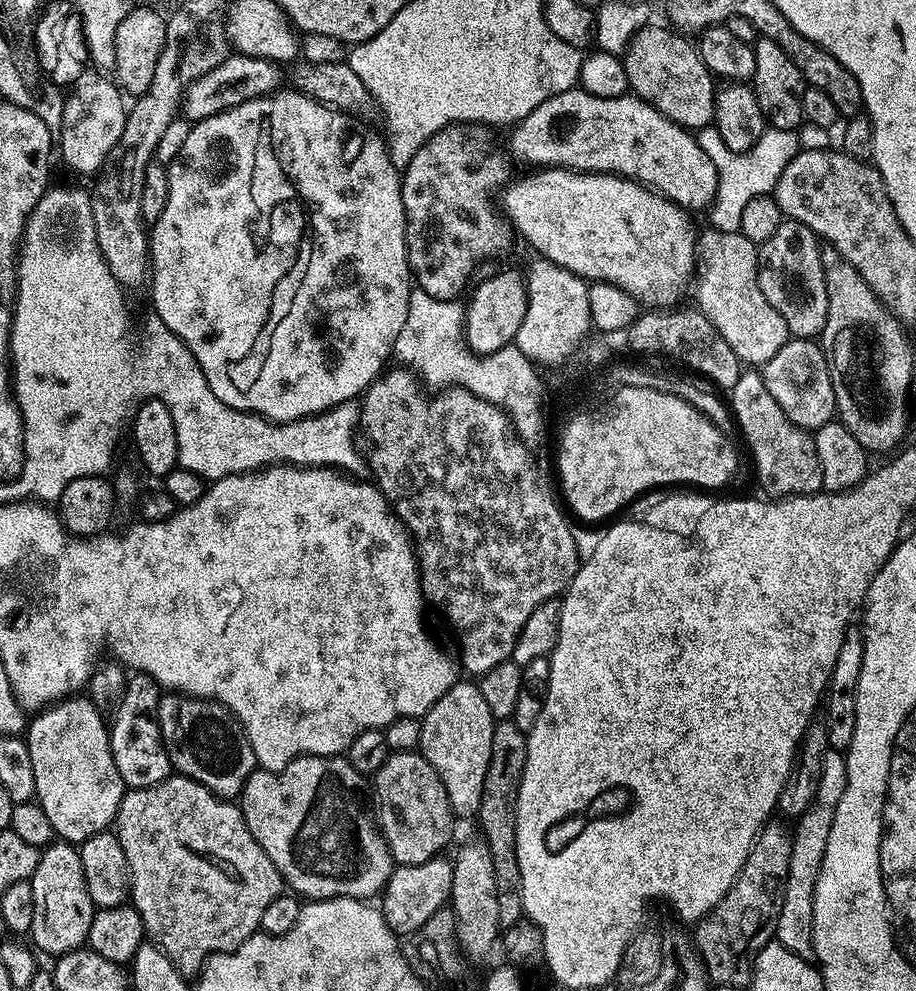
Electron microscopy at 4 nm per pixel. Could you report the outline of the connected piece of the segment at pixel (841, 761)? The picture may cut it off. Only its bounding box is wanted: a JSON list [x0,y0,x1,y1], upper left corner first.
[775,750,848,961]

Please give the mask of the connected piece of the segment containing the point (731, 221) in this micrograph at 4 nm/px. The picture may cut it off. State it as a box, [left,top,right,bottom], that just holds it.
[698,126,801,232]

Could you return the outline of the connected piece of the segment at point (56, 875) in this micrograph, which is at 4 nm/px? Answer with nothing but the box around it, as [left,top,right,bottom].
[30,842,94,958]

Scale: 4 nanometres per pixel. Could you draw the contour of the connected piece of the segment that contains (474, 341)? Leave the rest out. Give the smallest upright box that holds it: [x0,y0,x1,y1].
[464,272,528,356]

